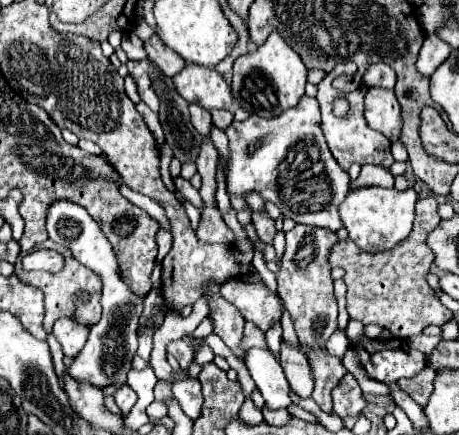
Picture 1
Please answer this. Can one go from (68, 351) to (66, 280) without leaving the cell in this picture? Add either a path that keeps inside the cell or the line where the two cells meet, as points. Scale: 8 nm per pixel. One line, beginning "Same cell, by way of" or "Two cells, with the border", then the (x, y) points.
Two cells, with the border (51, 334), (55, 321), (58, 321), (63, 317), (70, 317), (72, 320), (75, 320), (79, 325), (84, 325), (86, 328), (90, 328)

